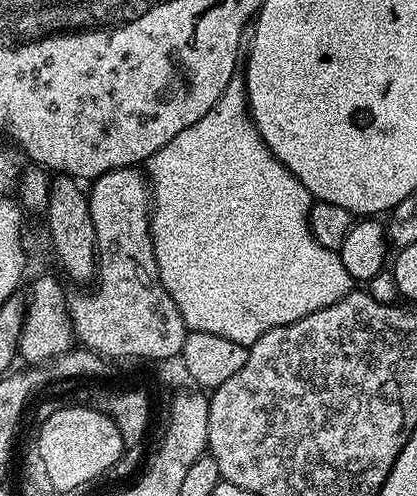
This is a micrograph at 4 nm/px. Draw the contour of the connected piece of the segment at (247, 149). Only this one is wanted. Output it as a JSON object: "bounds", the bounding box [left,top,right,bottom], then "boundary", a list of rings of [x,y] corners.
{"bounds":[145,70,353,348],"boundary":[[[235,70],[233,77],[229,81],[229,85],[225,85],[225,93],[221,93],[217,105],[213,105],[213,109],[209,113],[205,113],[205,117],[201,117],[201,121],[193,121],[193,125],[189,125],[189,129],[181,129],[181,133],[177,133],[177,137],[173,137],[173,141],[169,141],[169,145],[161,145],[161,149],[157,149],[157,153],[153,153],[145,160],[145,174],[149,180],[151,198],[153,200],[151,209],[151,240],[153,241],[153,249],[155,250],[155,256],[157,257],[159,280],[165,285],[169,297],[173,297],[173,301],[177,305],[181,317],[187,322],[190,330],[217,333],[217,337],[229,337],[229,341],[237,341],[242,347],[250,348],[251,344],[256,343],[256,341],[258,341],[269,329],[277,329],[281,325],[289,325],[293,321],[297,321],[309,313],[321,310],[322,307],[333,305],[337,301],[341,301],[341,297],[345,297],[353,290],[353,281],[349,277],[349,273],[345,273],[345,265],[341,265],[341,257],[339,256],[338,251],[325,249],[313,237],[311,227],[307,223],[307,218],[311,212],[311,204],[313,202],[309,189],[305,189],[305,185],[301,185],[301,181],[297,181],[297,177],[293,177],[293,173],[289,173],[289,169],[285,169],[285,165],[281,165],[281,161],[279,161],[273,152],[271,152],[263,143],[261,133],[256,129],[255,123],[252,121],[247,109],[247,76],[242,70]]]}

